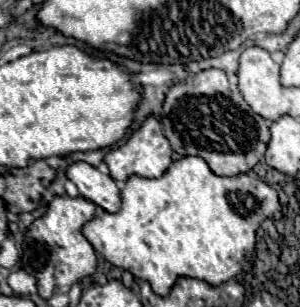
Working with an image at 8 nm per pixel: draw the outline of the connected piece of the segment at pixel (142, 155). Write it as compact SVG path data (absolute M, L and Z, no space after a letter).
M151 116L151 118L145 120L145 124L123 146L119 146L117 150L111 150L105 156L105 164L111 170L111 178L113 180L119 180L119 182L125 182L131 176L159 178L159 176L163 176L169 170L169 166L173 162L171 154L173 154L173 150L169 146L169 140L163 136L163 130L161 130L159 120Z

